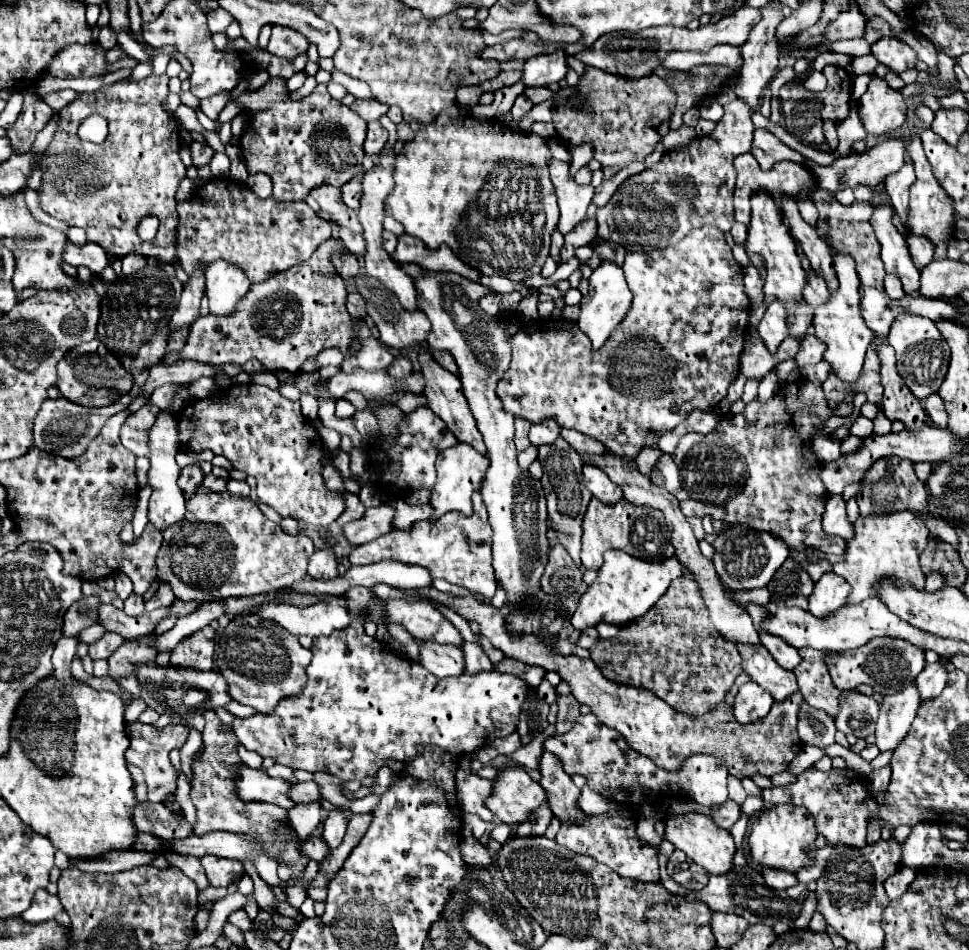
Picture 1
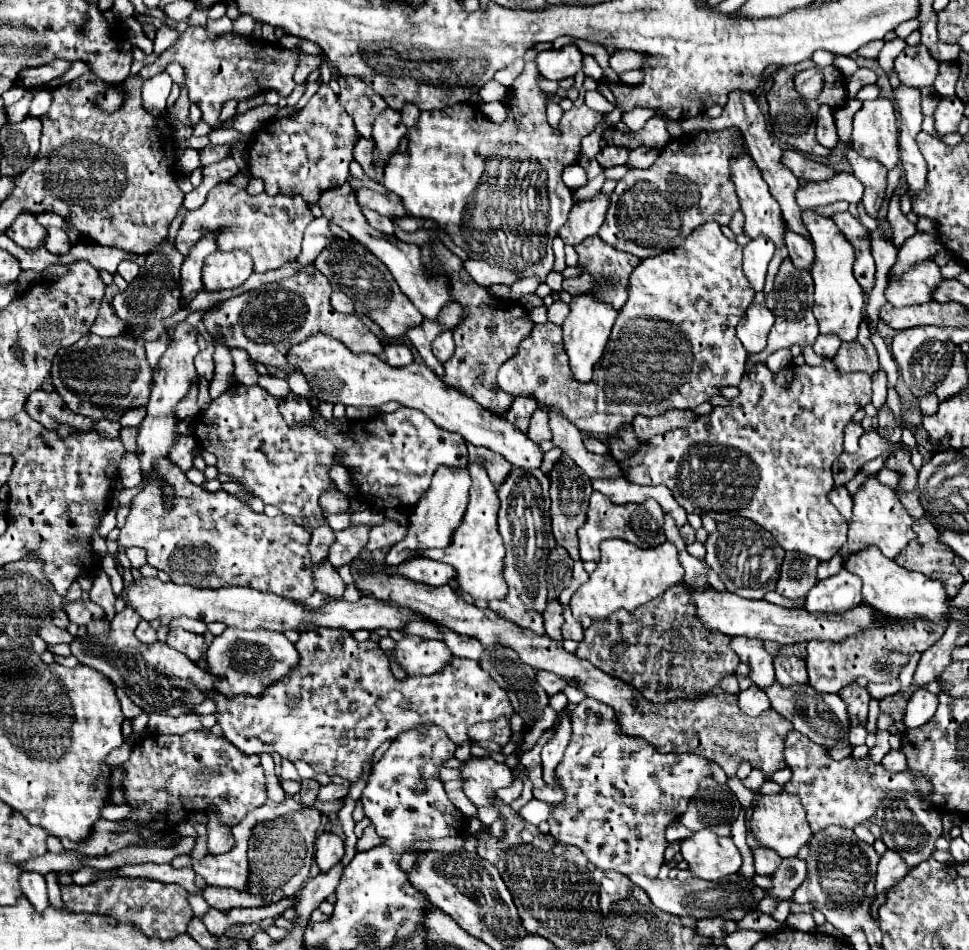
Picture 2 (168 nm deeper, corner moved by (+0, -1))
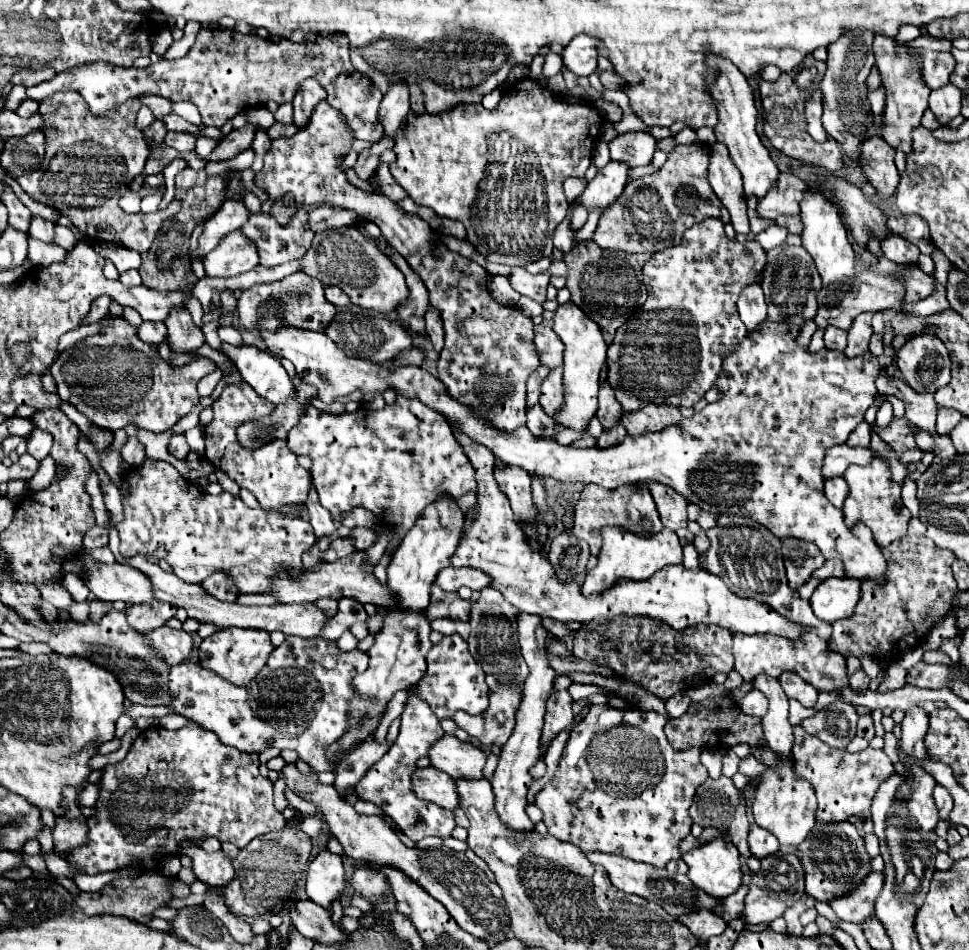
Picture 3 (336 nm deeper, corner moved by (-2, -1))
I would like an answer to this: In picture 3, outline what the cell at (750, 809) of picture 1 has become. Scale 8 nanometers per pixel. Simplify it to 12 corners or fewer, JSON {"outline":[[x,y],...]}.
{"outline":[[751,753],[739,763],[739,773],[759,777],[767,767]]}

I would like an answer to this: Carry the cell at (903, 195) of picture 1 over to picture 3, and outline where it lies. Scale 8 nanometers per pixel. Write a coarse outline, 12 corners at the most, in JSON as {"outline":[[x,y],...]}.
{"outline":[[899,235],[881,243],[893,263],[917,263],[919,249]]}

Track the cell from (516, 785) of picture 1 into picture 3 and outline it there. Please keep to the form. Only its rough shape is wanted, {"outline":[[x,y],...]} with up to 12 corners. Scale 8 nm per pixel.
{"outline":[[445,733],[431,765],[453,779],[481,779],[485,753]]}

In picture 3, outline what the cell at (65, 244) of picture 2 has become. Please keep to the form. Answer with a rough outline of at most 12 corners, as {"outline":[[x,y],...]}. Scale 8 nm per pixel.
{"outline":[[33,215],[29,235],[51,243],[53,223]]}

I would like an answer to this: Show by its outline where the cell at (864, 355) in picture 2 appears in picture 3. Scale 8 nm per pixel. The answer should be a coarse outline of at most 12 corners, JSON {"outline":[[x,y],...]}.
{"outline":[[861,313],[845,347],[847,357],[863,355],[873,335],[871,313]]}

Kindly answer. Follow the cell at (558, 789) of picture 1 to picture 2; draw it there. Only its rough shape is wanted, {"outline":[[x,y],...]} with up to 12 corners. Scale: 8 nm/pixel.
{"outline":[[561,719],[555,737],[541,751],[543,779],[559,787],[555,769],[571,735],[571,721]]}

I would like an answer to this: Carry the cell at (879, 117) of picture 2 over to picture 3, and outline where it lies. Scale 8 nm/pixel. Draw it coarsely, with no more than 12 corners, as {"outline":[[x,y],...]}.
{"outline":[[881,137],[861,145],[861,173],[881,199],[897,191],[895,149]]}

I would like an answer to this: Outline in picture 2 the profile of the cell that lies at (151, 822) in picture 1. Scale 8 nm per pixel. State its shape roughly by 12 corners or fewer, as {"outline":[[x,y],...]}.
{"outline":[[131,805],[103,807],[103,819],[123,823],[131,817]]}

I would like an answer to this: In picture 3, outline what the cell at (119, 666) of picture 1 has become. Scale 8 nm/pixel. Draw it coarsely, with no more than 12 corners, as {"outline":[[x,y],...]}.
{"outline":[[143,603],[129,607],[127,621],[135,631],[165,625],[175,605]]}

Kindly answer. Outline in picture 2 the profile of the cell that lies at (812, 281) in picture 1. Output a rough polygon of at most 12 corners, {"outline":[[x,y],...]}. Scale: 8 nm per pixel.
{"outline":[[793,231],[785,233],[789,259],[811,271],[815,251],[811,243]]}

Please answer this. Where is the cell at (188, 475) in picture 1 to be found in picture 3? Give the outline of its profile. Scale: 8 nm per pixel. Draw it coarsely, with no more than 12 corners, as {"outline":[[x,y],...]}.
{"outline":[[173,435],[169,453],[185,459],[191,447],[183,435]]}

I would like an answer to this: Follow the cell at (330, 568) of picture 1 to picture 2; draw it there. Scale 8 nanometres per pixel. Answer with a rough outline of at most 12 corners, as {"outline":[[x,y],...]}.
{"outline":[[323,523],[313,529],[311,563],[323,563],[335,543],[333,529]]}

